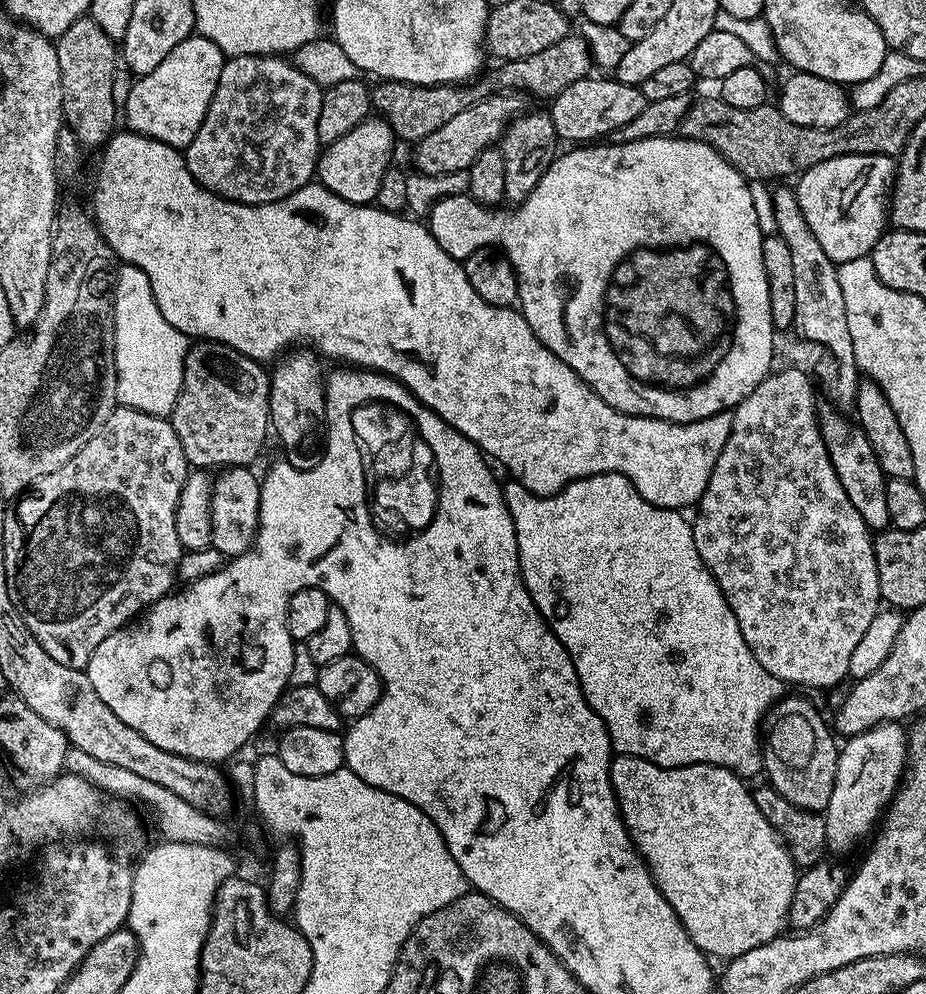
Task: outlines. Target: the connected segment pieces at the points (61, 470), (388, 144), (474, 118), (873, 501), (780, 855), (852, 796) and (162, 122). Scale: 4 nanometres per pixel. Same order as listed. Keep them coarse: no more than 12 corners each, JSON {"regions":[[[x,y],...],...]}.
{"regions":[[[118,406],[4,516],[62,666],[173,591],[190,465]],[[363,120],[327,145],[315,179],[351,204],[372,204],[398,137]],[[519,95],[477,100],[415,141],[415,171],[468,171],[525,109]],[[819,413],[830,462],[870,530],[889,527],[888,480],[866,434]],[[728,768],[610,782],[694,946],[785,931],[798,869]],[[879,724],[843,741],[822,813],[850,851],[891,805],[908,732]],[[187,36],[122,100],[131,131],[185,149],[226,57]]]}

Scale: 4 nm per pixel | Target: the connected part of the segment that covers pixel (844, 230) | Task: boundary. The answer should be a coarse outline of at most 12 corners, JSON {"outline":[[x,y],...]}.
{"outline":[[843,156],[799,173],[802,218],[833,264],[886,231],[897,161]]}

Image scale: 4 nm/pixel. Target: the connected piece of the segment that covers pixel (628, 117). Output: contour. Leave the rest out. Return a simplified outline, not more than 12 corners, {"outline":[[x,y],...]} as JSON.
{"outline":[[585,78],[551,101],[561,141],[596,142],[642,114],[635,84]]}

